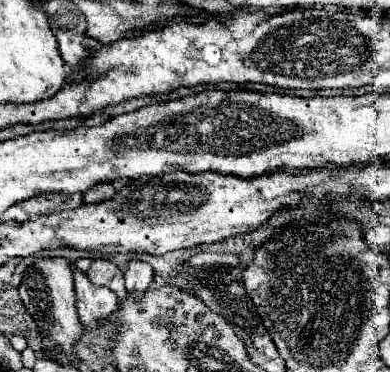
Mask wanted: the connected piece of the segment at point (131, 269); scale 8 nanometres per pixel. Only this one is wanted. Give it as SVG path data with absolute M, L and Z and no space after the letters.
M129 262L125 270L125 288L129 294L133 294L135 300L143 298L143 292L153 282L153 268L145 262Z

